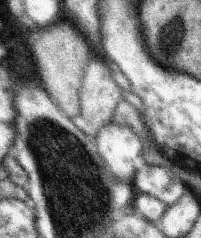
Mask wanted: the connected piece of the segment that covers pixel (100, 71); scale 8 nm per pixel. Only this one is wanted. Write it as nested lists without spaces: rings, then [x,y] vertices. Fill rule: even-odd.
[[[101,54],[97,55],[86,66],[79,89],[82,118],[77,118],[77,115],[72,120],[76,119],[75,123],[83,128],[83,132],[96,135],[101,127],[112,122],[117,105],[125,98],[124,94]]]

